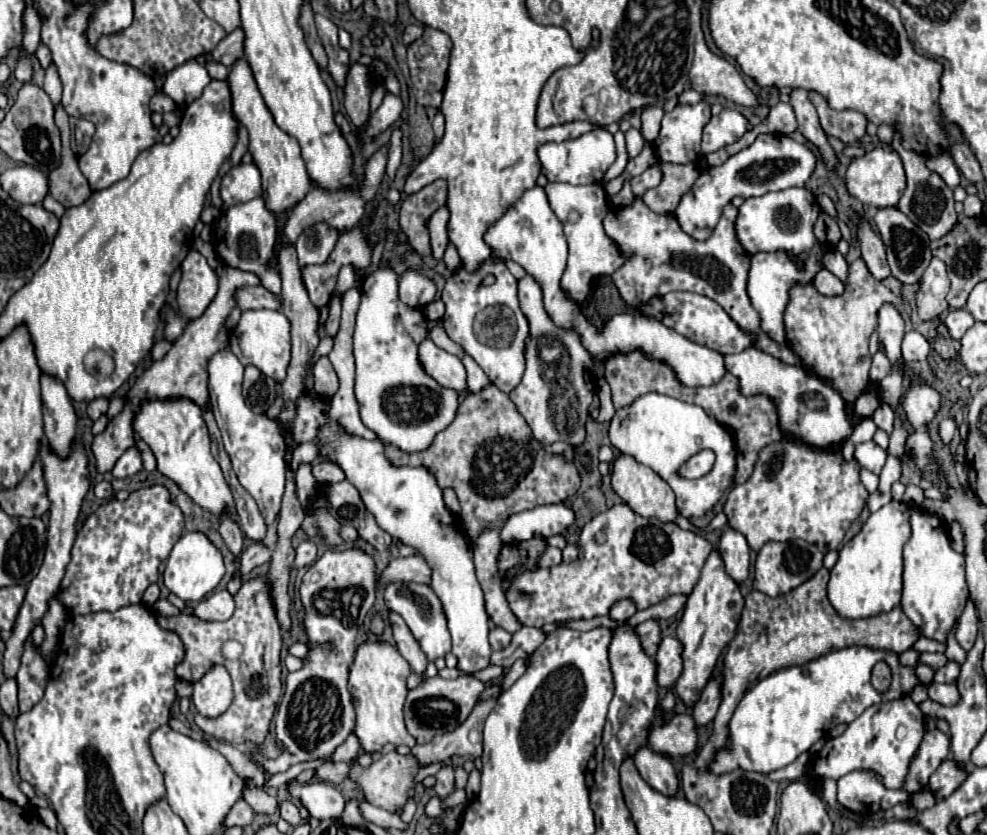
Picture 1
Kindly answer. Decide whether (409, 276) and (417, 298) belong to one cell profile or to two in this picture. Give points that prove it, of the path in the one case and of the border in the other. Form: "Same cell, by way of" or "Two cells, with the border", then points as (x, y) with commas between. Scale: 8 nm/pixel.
Same cell, by way of (411, 288)

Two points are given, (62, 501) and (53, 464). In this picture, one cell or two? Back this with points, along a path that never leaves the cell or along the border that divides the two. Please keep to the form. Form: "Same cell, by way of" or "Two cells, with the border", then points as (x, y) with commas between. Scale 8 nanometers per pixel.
Same cell, by way of (58, 484)

